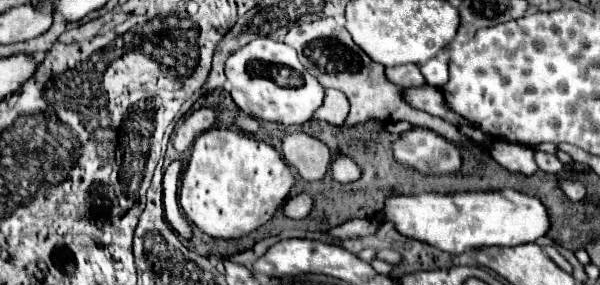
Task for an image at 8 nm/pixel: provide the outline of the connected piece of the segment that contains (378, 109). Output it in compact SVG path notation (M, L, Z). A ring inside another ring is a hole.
M326 17L326 19L318 19L314 23L306 23L306 25L300 25L296 29L290 29L284 37L284 43L294 47L296 51L300 51L314 65L314 69L316 69L314 77L318 79L320 85L334 87L334 89L340 89L342 93L346 93L346 97L350 99L350 105L352 105L348 125L364 123L366 119L408 121L416 127L432 129L434 133L444 137L444 119L434 117L434 115L424 113L424 111L418 111L418 109L410 107L408 103L404 103L400 87L386 79L384 67L380 63L372 61L352 41L350 33L340 23L336 23L336 19Z

